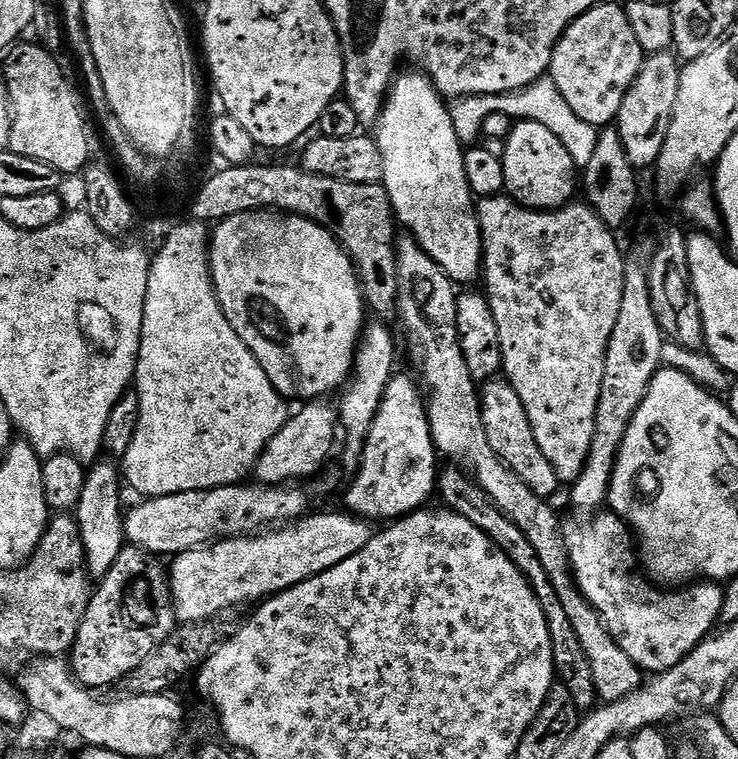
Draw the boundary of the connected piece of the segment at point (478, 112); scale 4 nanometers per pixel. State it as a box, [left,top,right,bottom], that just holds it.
[451,78,600,170]

